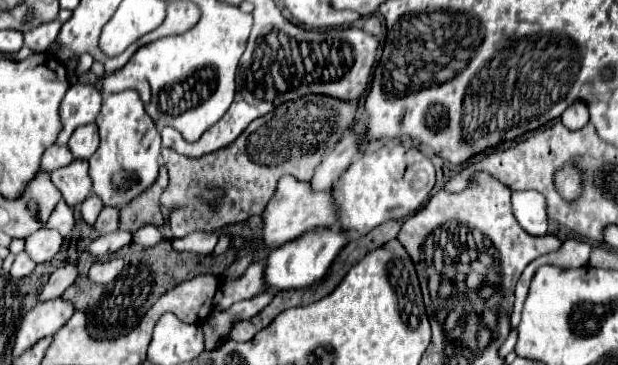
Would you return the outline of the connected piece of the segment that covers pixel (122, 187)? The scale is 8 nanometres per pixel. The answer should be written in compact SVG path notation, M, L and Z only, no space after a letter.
M124 91L106 98L95 122L100 143L88 160L92 193L104 207L120 209L156 181L160 169L160 133L144 111L144 105L140 107L140 95L136 91Z

